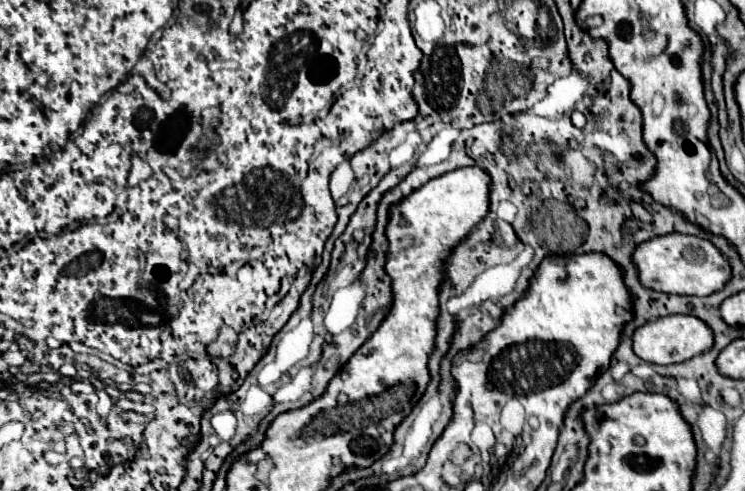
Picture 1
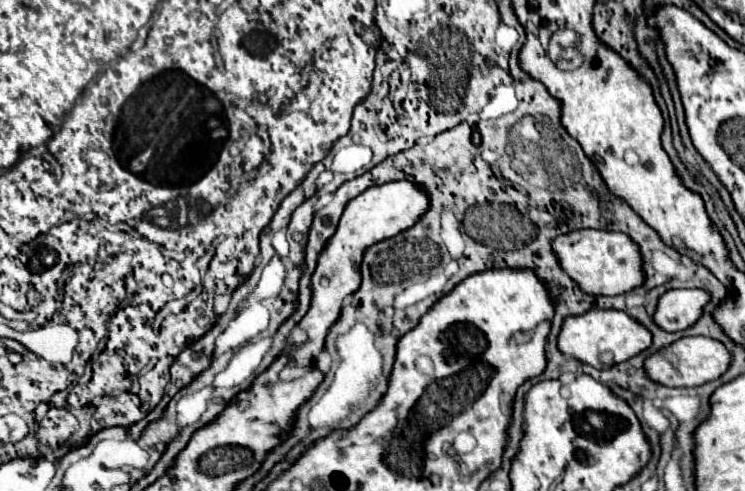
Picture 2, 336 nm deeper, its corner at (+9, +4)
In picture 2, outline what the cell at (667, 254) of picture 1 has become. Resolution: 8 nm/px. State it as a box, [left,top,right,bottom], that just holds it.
[552,229,646,295]

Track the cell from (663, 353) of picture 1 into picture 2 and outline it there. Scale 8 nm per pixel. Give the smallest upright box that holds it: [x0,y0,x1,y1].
[558,309,652,369]

